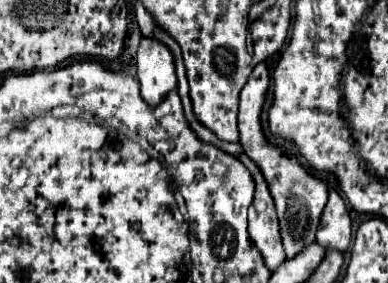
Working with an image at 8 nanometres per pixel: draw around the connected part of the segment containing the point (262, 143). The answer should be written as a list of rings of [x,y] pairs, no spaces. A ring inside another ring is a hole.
[[[258,63],[254,71],[250,73],[248,83],[240,91],[240,111],[238,111],[238,131],[240,131],[240,145],[244,153],[260,167],[268,189],[274,197],[276,211],[278,211],[278,221],[280,221],[280,237],[282,245],[286,251],[286,259],[296,257],[306,245],[312,245],[316,241],[316,231],[320,223],[322,209],[328,201],[328,187],[324,181],[318,177],[310,175],[296,159],[288,159],[282,149],[270,145],[264,139],[262,125],[260,125],[260,109],[266,97],[270,85],[270,73],[266,63]]]

